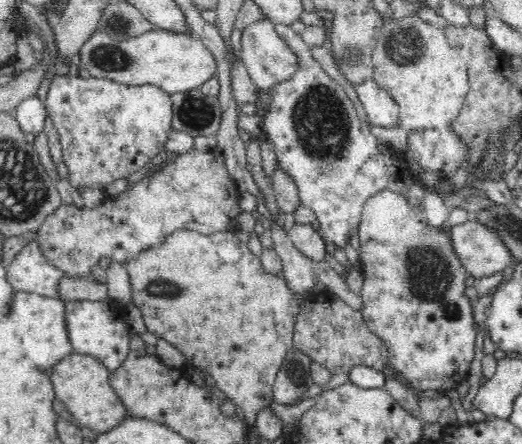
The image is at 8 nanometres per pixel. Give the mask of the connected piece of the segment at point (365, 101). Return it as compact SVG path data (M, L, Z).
M372 78L355 87L358 100L372 125L386 128L400 125L398 105Z

